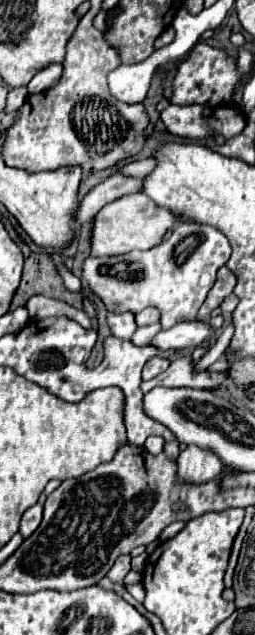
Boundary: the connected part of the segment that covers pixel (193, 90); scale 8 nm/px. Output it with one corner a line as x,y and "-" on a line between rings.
198,43
192,51
188,51
188,55
178,63
178,71
172,79
172,97
170,103
172,105
190,105
190,103
198,103
198,105
222,105
226,101
230,101
232,91
238,83
238,65
236,59
230,57
226,51
222,49
214,49
206,43

